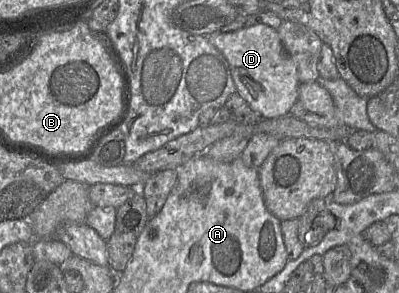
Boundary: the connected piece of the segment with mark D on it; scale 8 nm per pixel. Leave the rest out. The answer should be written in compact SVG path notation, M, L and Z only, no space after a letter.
M257 24L233 32L215 31L204 36L226 58L236 92L255 113L265 119L290 114L298 98L300 81L295 63L284 48L277 30Z

